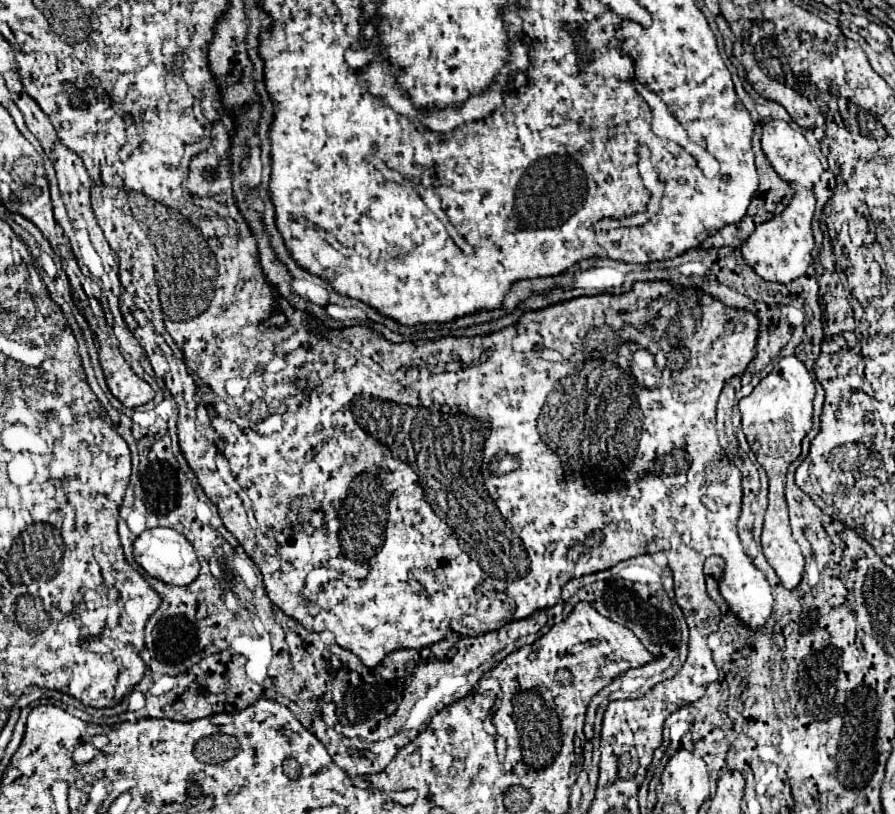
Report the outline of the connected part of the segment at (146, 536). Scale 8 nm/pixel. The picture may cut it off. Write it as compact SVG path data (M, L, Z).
M155 527L143 531L133 543L133 557L139 567L143 567L151 577L167 583L167 585L189 585L199 575L197 553L191 543L171 527Z

